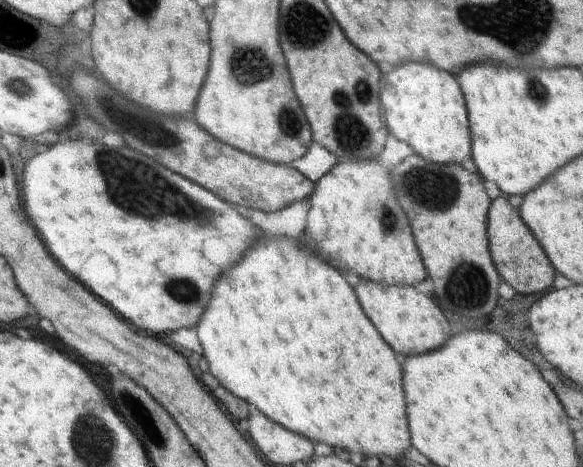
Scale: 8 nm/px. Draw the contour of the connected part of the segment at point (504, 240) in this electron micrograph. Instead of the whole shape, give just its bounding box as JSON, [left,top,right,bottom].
[487,196,555,294]

